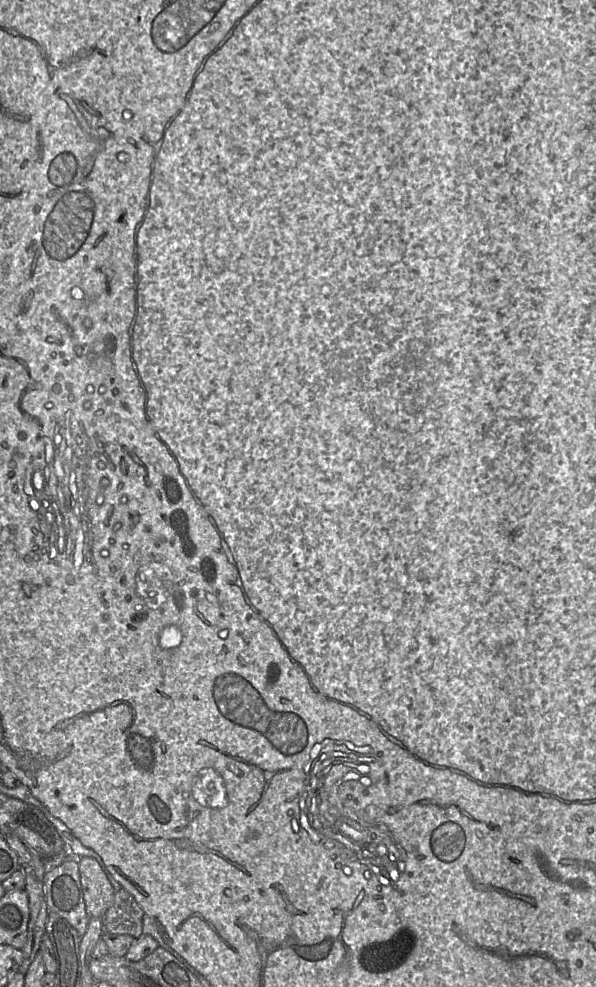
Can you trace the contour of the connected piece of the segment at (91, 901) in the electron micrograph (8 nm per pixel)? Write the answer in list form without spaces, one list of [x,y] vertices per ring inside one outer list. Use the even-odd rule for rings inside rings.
[[[94,858],[77,859],[87,914],[91,918],[103,918],[114,902],[114,888]]]

